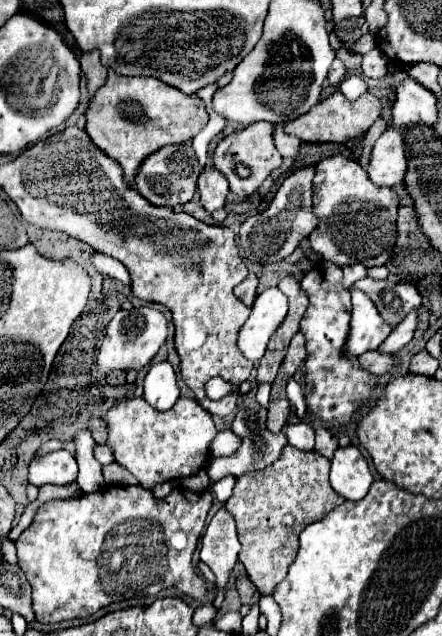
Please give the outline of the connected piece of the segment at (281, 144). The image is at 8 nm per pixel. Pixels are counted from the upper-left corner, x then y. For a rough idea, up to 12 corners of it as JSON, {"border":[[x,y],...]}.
{"border":[[276,124],[276,148],[282,158],[296,160],[300,140]]}

